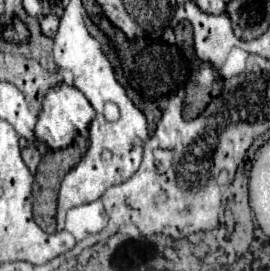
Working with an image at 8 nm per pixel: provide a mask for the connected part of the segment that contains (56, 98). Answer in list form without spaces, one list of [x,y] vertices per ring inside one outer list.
[[[56,84],[46,92],[42,100],[42,112],[38,114],[34,134],[36,134],[36,140],[44,142],[50,150],[60,150],[70,146],[76,134],[82,134],[90,126],[92,118],[94,118],[94,108],[88,104],[86,96],[78,88],[68,84]]]

